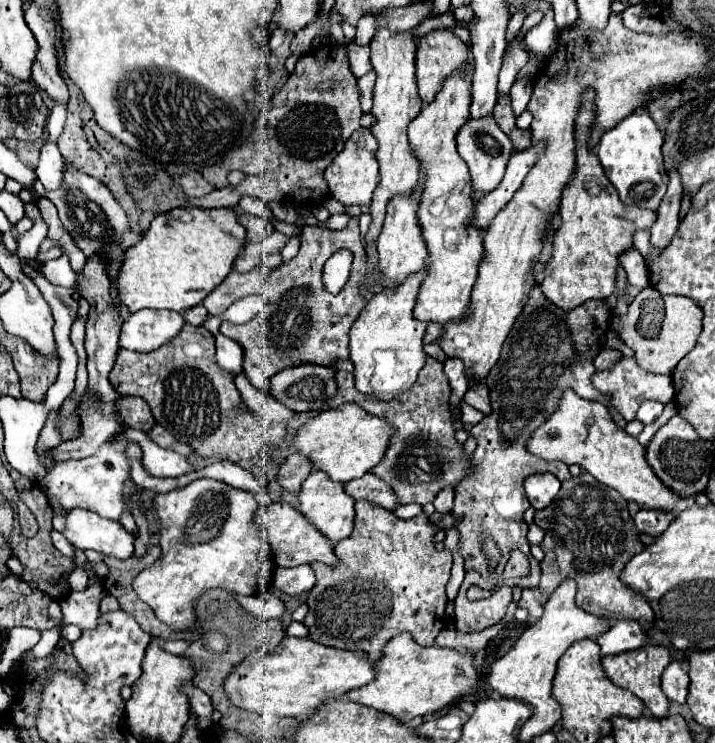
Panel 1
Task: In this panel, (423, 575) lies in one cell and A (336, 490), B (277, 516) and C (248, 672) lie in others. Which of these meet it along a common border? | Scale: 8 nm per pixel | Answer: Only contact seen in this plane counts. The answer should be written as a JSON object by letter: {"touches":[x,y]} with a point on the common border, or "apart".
{"A":{"touches":[353,524]},"B":{"touches":[327,563]},"C":{"touches":[342,648]}}

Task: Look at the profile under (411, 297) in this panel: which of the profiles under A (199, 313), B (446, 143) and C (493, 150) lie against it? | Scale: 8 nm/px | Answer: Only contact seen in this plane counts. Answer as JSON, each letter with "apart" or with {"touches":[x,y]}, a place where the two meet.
{"A":"apart","B":{"touches":[417,297]},"C":"apart"}

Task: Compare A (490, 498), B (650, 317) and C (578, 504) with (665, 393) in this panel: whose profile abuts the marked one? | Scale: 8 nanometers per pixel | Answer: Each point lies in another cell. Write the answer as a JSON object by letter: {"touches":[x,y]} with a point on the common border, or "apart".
{"A":{"touches":[599,389]},"B":{"touches":[649,370]},"C":"apart"}

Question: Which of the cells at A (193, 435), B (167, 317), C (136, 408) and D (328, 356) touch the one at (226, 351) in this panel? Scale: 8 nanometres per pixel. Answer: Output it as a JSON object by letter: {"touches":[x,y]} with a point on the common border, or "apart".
{"A":{"touches":[216,360]},"B":"apart","C":"apart","D":{"touches":[240,347]}}

